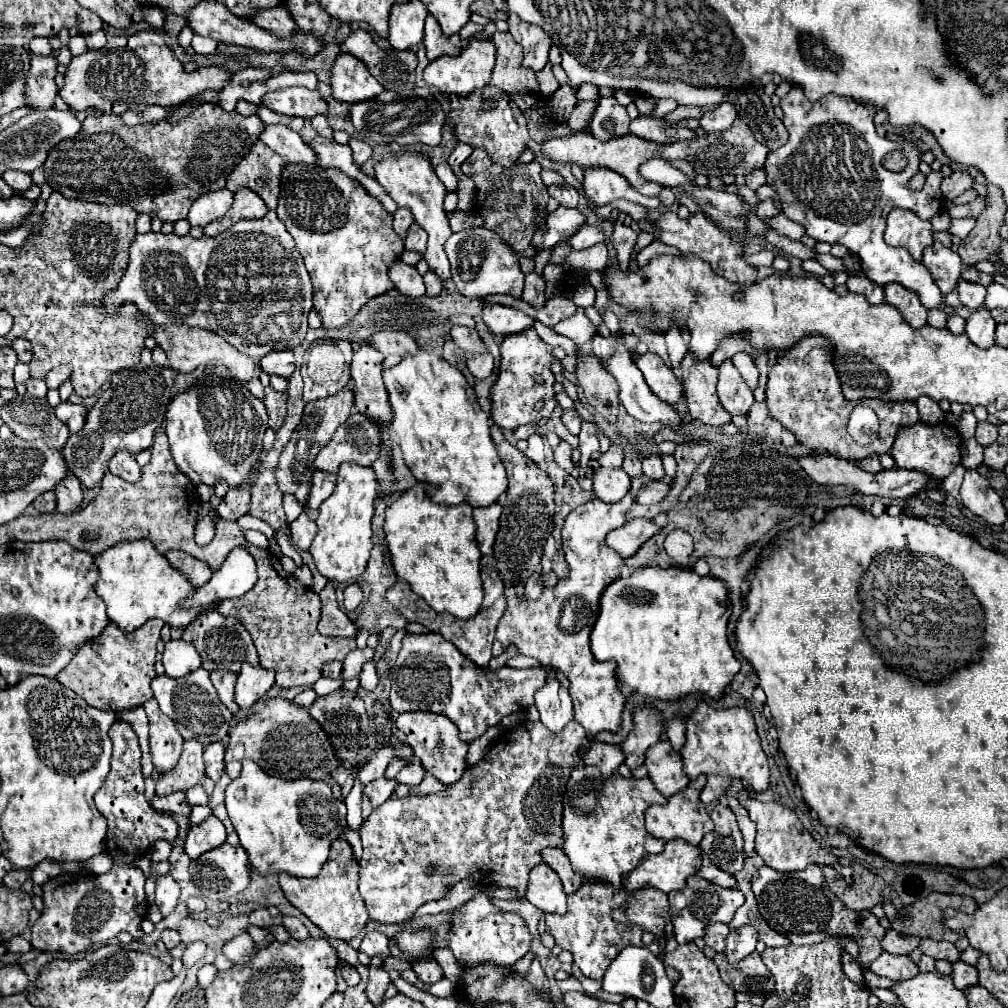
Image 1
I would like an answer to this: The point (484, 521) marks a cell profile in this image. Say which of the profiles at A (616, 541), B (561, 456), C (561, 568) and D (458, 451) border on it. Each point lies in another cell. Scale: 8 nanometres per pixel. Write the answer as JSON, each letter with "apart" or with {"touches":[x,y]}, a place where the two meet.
{"A":"apart","B":"apart","C":"apart","D":{"touches":[486,505]}}

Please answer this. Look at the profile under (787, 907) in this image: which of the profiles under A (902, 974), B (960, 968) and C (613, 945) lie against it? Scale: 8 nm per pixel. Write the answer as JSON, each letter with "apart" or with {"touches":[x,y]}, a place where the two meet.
{"A":{"touches":[875,959]},"B":"apart","C":"apart"}

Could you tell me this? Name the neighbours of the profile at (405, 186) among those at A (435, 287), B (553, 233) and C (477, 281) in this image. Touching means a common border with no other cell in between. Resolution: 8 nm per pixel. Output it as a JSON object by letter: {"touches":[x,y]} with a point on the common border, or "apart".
{"A":{"touches":[436,273]},"B":"apart","C":{"touches":[447,256]}}

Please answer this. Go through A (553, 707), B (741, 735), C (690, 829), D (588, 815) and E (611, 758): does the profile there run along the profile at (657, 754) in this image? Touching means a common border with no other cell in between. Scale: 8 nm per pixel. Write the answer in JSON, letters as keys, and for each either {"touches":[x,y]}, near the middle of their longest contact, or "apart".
{"A":"apart","B":{"touches":[683,766]},"C":{"touches":[679,790]},"D":{"touches":[657,788]},"E":"apart"}

